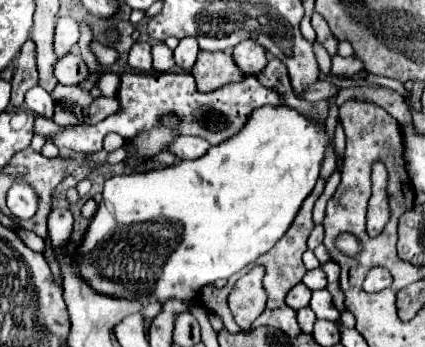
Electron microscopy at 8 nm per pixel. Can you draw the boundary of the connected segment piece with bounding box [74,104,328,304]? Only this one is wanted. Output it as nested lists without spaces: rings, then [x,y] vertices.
[[[282,104],[278,108],[262,106],[262,108],[256,108],[250,114],[246,126],[236,136],[232,136],[230,140],[226,140],[226,142],[222,142],[218,146],[212,146],[202,158],[186,160],[186,162],[180,160],[176,166],[112,176],[112,178],[108,178],[104,182],[102,202],[98,204],[98,208],[94,212],[94,218],[90,220],[90,226],[86,228],[80,246],[76,248],[74,266],[78,268],[80,276],[90,284],[90,288],[102,292],[104,296],[118,296],[122,300],[138,300],[140,304],[150,304],[150,300],[154,300],[158,304],[166,304],[172,298],[176,298],[176,300],[194,300],[206,284],[212,284],[218,278],[230,278],[232,274],[240,272],[244,266],[256,262],[258,256],[266,254],[284,236],[284,232],[290,228],[300,204],[312,192],[312,188],[314,188],[314,184],[316,184],[316,180],[320,176],[320,162],[324,158],[326,144],[328,144],[328,136],[324,132],[324,124],[310,122],[298,110],[294,110],[294,108],[286,106],[286,104]]]

